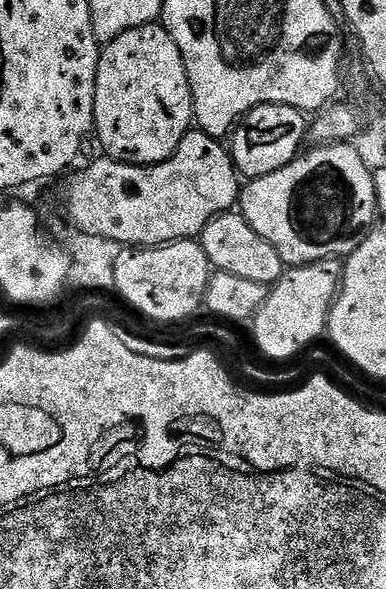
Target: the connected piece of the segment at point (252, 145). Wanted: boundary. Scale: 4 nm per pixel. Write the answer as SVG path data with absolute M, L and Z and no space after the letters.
M264 103L244 116L242 122L231 132L230 154L237 172L245 180L266 177L296 160L306 143L310 123L305 112L290 105Z

